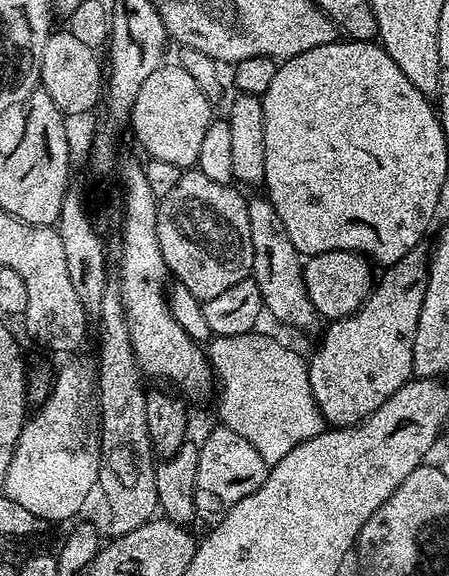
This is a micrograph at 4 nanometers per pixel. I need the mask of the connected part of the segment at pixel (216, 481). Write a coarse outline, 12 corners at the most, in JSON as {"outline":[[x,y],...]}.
{"outline":[[224,426],[199,444],[198,517],[263,486],[259,450]]}

